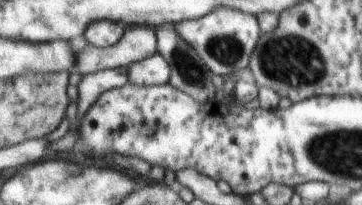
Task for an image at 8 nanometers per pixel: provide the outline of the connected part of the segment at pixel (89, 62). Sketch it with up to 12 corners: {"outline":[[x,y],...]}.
{"outline":[[124,27],[107,48],[80,43],[72,72],[118,69],[156,53],[154,28]]}

